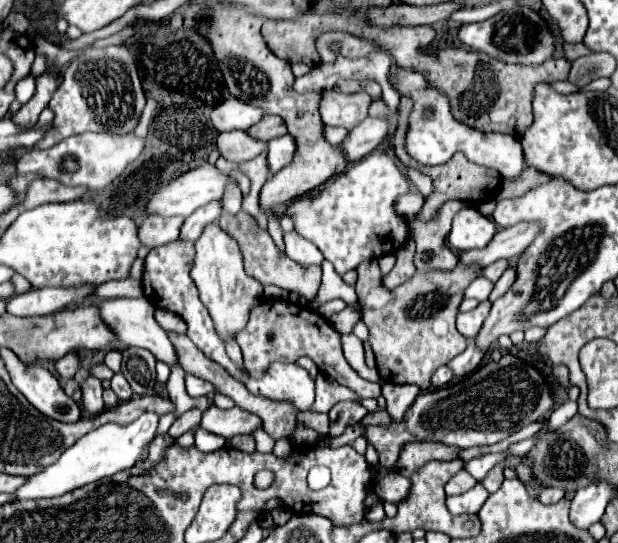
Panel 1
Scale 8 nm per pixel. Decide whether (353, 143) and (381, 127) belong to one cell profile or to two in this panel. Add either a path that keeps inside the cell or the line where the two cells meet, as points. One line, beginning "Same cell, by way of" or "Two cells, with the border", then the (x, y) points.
Same cell, by way of (366, 134)

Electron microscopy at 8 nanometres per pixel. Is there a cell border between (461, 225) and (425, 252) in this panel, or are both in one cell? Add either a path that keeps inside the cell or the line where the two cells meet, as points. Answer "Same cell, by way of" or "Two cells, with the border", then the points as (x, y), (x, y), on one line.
Two cells, with the border (458, 254), (447, 245), (447, 237), (450, 233), (454, 216), (462, 208), (469, 205)

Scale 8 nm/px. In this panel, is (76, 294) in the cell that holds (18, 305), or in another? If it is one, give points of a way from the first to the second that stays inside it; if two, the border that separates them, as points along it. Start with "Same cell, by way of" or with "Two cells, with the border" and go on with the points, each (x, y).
Same cell, by way of (24, 308)

